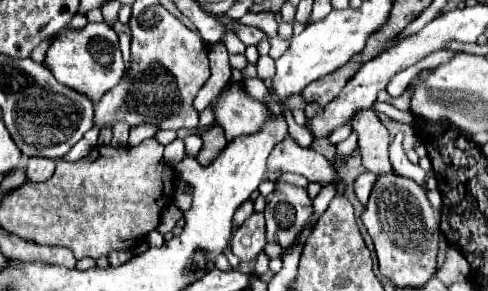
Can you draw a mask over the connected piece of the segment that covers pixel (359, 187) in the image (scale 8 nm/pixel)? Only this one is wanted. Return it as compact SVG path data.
M365 172L365 174L361 174L361 176L357 178L357 182L355 182L355 194L357 194L357 198L359 198L359 202L361 202L363 206L367 206L367 198L369 198L373 186L375 186L375 180L377 180L375 174Z

